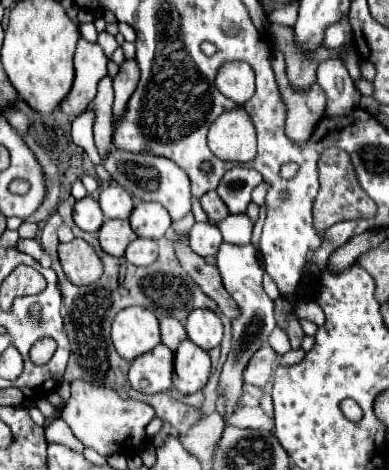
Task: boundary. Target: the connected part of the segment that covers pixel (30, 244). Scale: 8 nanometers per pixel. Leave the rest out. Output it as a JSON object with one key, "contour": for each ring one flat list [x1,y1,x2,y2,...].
{"contour":[[19,239,17,249,19,249,21,253,31,255,33,259,39,259,39,257,43,255,43,247,41,247,41,245,39,245,35,239]]}

